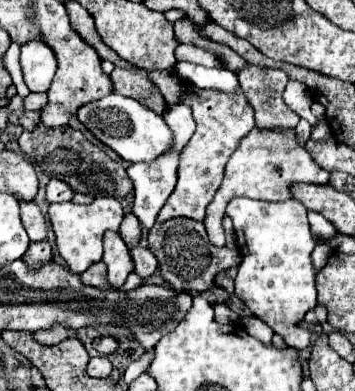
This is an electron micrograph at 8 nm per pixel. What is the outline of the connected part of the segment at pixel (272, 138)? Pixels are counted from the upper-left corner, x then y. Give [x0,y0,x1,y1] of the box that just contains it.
[204,130,328,246]

